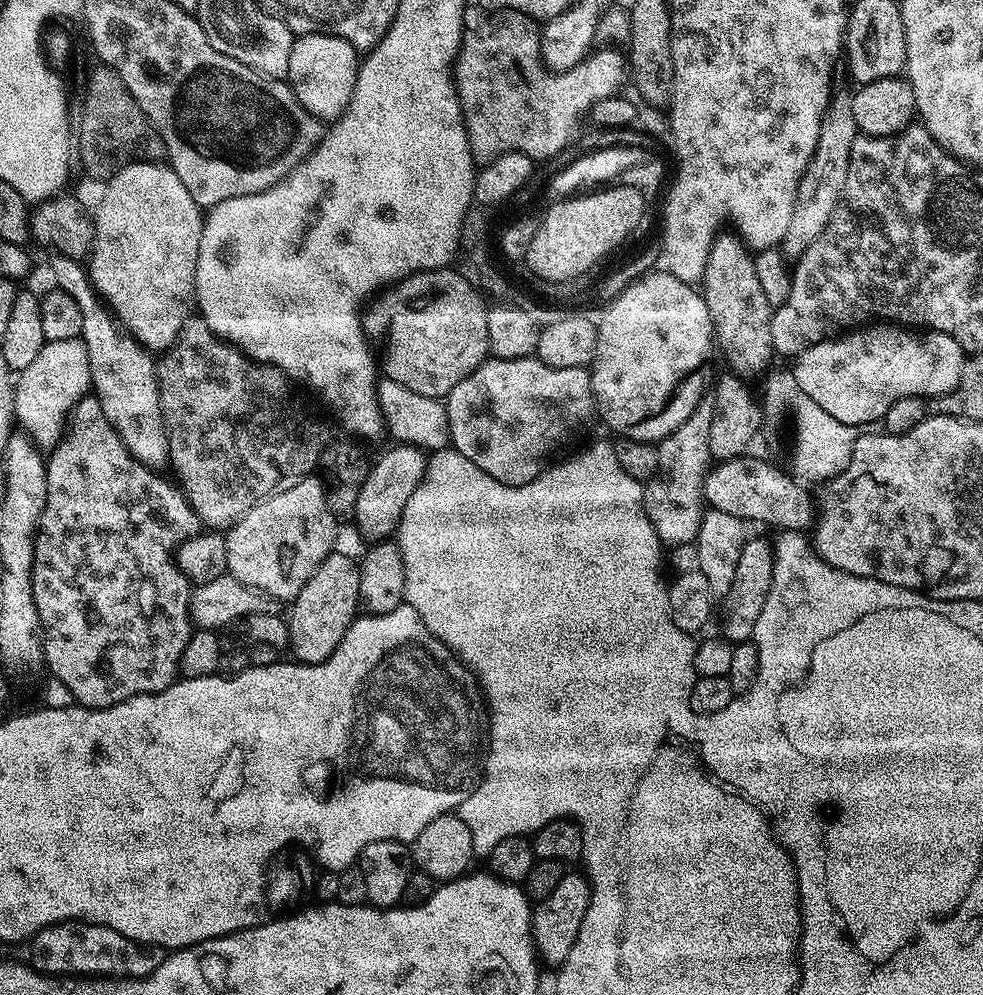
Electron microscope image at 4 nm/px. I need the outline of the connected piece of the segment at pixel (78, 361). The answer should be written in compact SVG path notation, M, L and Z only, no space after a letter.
M66 339L64 342L46 342L38 357L27 367L26 371L19 373L13 393L13 413L21 429L29 436L37 447L50 450L59 443L63 436L66 413L71 411L73 405L87 395L91 389L89 378L89 358L83 339Z

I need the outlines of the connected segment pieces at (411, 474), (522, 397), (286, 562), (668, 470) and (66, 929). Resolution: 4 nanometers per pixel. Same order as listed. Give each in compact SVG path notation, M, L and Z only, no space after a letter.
M397 443L396 448L375 457L368 469L366 482L362 482L362 494L358 494L358 506L354 513L356 528L368 542L387 540L399 529L400 519L406 510L406 502L422 482L428 468L428 456L411 444Z
M489 358L480 365L478 370L474 370L474 374L462 378L462 382L458 382L458 386L454 386L454 390L450 390L450 394L446 398L446 407L448 409L448 425L450 426L450 434L452 435L450 441L451 447L461 452L470 462L474 462L474 466L478 466L478 470L490 474L490 478L494 478L503 484L508 484L512 488L517 488L535 480L541 472L545 471L546 463L544 464L544 459L551 452L558 451L560 444L566 443L579 430L580 425L590 419L591 416L594 416L592 374L587 367L556 369L554 366L544 364L543 361L537 358L529 358L527 360L497 360Z
M300 480L290 490L269 496L227 529L226 558L234 579L281 602L292 601L306 586L310 574L337 547L338 520L328 508L325 485L317 480Z
M715 399L700 400L692 413L657 447L657 473L647 481L644 506L657 534L665 545L688 544L695 541L700 520L706 511L704 480L708 477L714 457L710 450L710 426L716 413Z
M65 922L50 928L45 928L43 932L37 932L30 941L32 947L31 963L35 965L41 973L58 972L57 974L71 974L73 977L146 977L156 969L157 957L152 957L147 947L135 944L130 938L110 930L106 926L91 925L87 922Z

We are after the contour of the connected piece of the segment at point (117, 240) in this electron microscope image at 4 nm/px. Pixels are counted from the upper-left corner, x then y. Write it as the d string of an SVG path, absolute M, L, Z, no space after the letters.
M164 162L130 164L107 181L104 201L94 211L96 241L92 243L90 279L113 316L143 348L160 354L172 347L190 315L196 295L196 263L202 209Z

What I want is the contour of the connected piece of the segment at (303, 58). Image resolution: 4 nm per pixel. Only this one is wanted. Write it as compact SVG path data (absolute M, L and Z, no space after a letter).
M326 34L298 36L292 41L286 80L292 85L293 94L306 111L322 122L335 122L340 119L346 106L350 106L361 63L358 49L342 38Z

